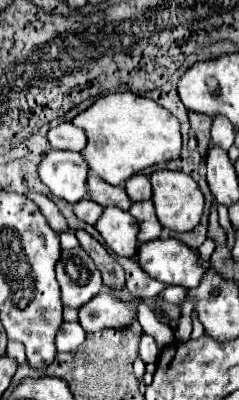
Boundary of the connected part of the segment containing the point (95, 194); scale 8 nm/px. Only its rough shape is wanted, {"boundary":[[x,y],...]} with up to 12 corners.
{"boundary":[[88,172],[88,198],[100,206],[130,208],[124,186]]}

